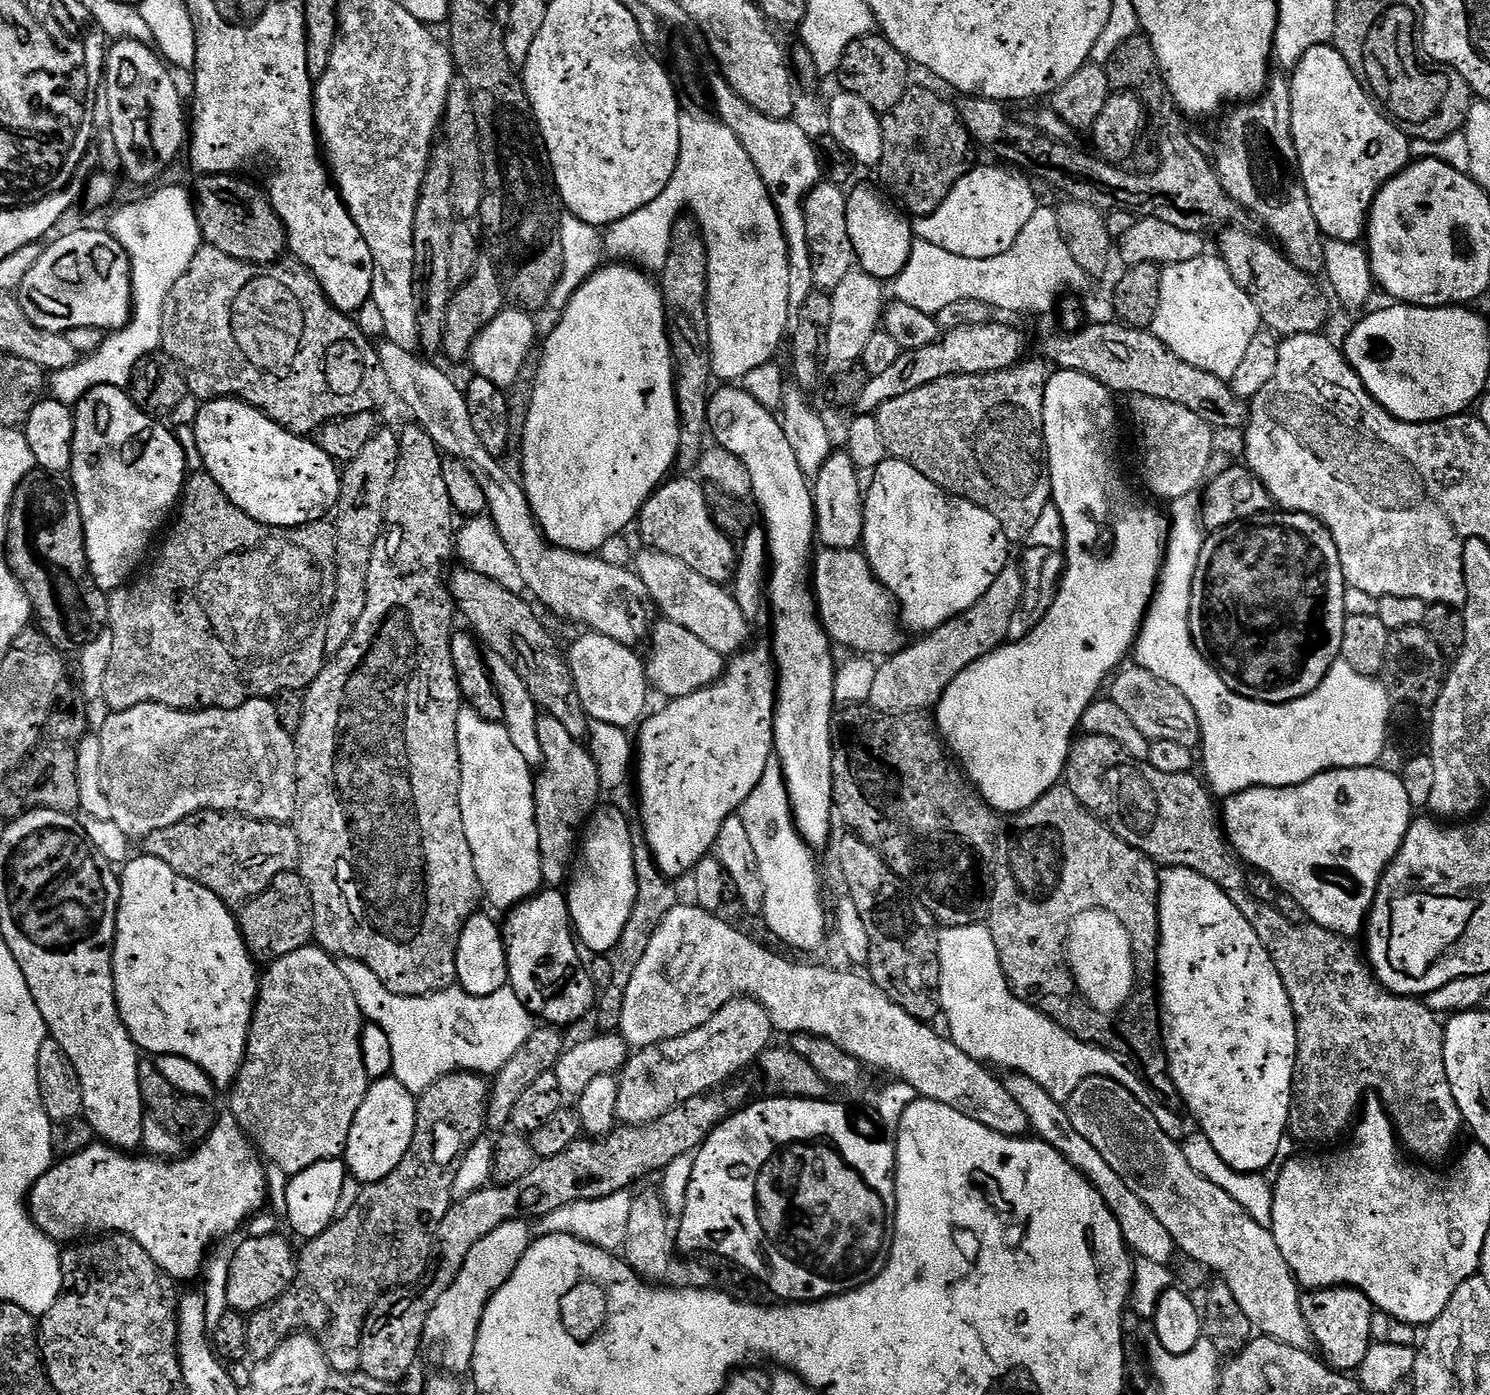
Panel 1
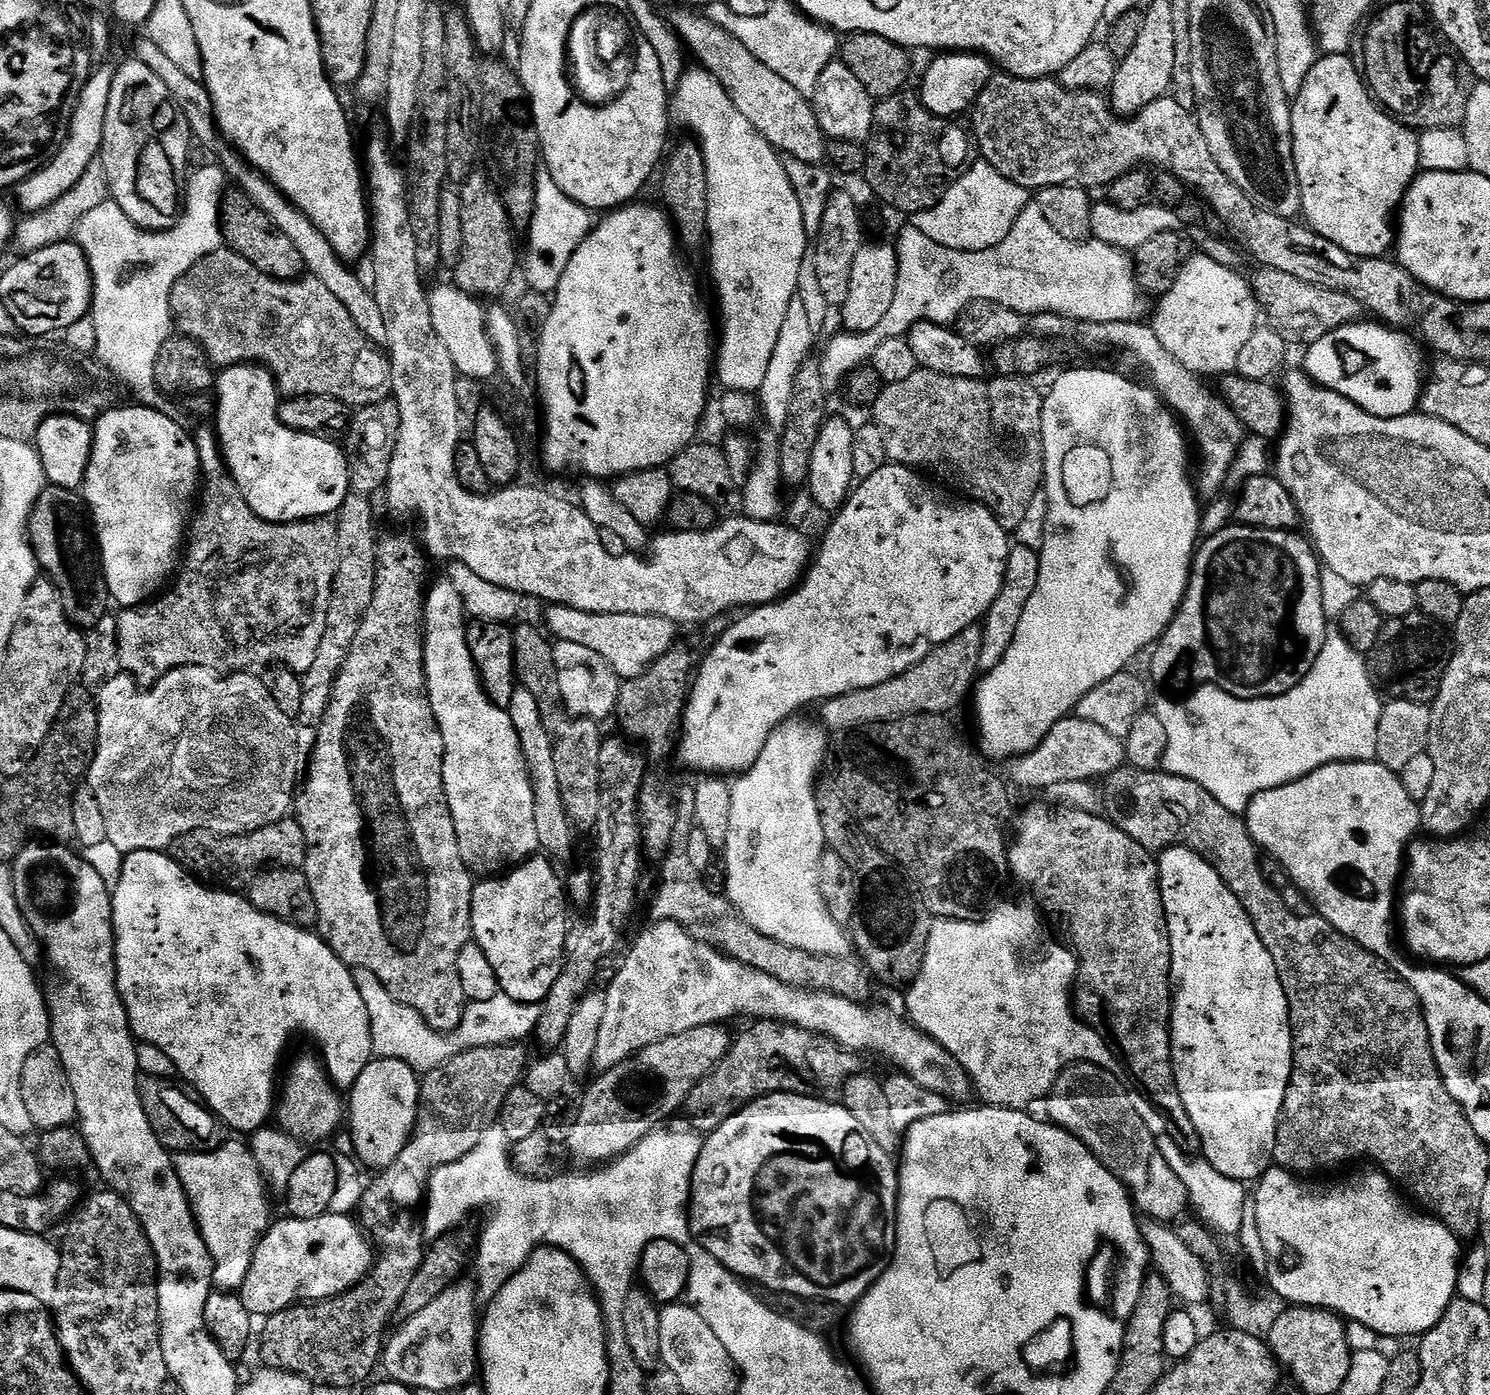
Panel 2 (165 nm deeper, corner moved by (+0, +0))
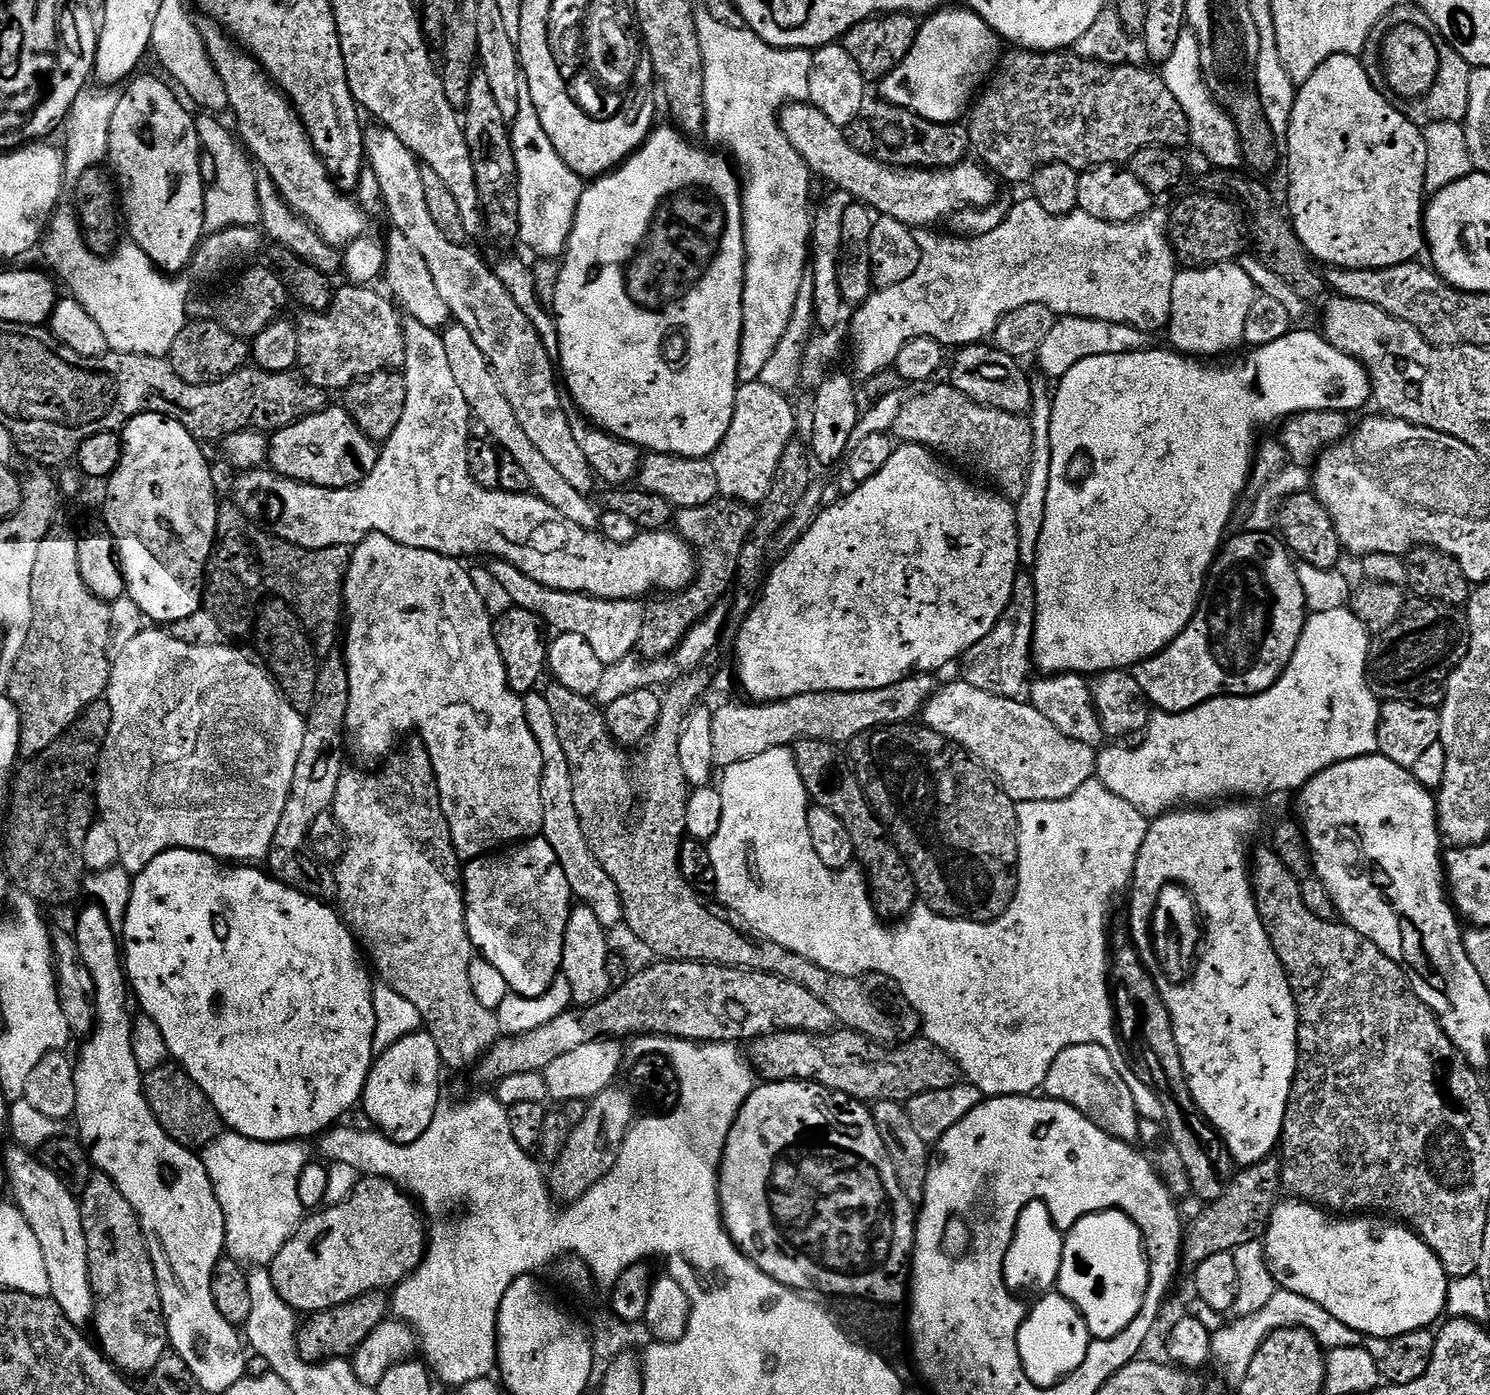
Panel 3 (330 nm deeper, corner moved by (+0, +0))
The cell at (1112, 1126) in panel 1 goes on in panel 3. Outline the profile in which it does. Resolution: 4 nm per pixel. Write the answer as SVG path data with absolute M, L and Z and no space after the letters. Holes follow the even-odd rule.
M1079 1044L1064 1048L1045 1074L1042 1092L1049 1100L1061 1100L1078 1110L1094 1126L1119 1140L1135 1141L1140 1135L1141 1117L1136 1116L1136 1100L1124 1085L1112 1056L1104 1044Z

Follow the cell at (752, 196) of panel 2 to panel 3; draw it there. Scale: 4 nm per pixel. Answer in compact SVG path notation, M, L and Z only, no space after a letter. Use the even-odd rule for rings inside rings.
M709 18L695 21L696 37L700 40L700 63L704 70L703 135L708 136L710 143L721 144L725 148L723 151L738 169L738 176L742 181L744 300L740 322L738 376L741 381L759 381L766 361L770 359L791 322L799 286L806 275L806 259L810 254L808 184L796 177L807 177L809 170L786 142L781 143L778 119L782 102L803 101L808 93L810 52L807 48L771 48L762 43L748 27L734 27L731 23L716 24Z

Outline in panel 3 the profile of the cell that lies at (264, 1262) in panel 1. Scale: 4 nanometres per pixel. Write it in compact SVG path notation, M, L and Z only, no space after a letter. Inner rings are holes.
M366 1176L357 1181L345 1200L329 1203L323 1210L313 1211L309 1220L307 1217L301 1222L271 1262L274 1290L282 1302L297 1313L327 1312L367 1292L392 1290L420 1263L426 1247L426 1228L424 1232L424 1224L420 1221L422 1212L413 1197L400 1191L389 1180L377 1176Z

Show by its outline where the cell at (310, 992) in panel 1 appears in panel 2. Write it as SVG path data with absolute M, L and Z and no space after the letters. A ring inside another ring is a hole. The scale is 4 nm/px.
M300 1056L293 1062L288 1077L285 1080L283 1077L274 1116L280 1119L279 1127L289 1132L295 1140L316 1144L319 1140L330 1139L339 1130L340 1123L345 1123L346 1100L341 1089L328 1076L328 1069L317 1057L315 1060L312 1056Z

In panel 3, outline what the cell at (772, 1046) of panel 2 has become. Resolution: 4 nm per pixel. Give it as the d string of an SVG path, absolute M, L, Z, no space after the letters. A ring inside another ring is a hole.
M833 1030L824 1035L804 1031L772 1031L752 1040L750 1047L752 1049L746 1052L747 1059L765 1081L802 1080L806 1084L820 1084L849 1101L870 1100L873 1105L892 1103L900 1106L920 1094L954 1087L962 1076L955 1061L924 1038L900 1042L895 1046L881 1046L847 1030Z

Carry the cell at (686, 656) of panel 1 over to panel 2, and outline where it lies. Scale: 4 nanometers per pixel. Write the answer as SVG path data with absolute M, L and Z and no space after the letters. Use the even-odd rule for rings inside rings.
M553 604L543 613L542 620L545 625L548 623L547 631L557 641L578 642L578 646L587 646L594 654L602 654L621 681L638 678L677 643L677 625L661 616L594 614Z

